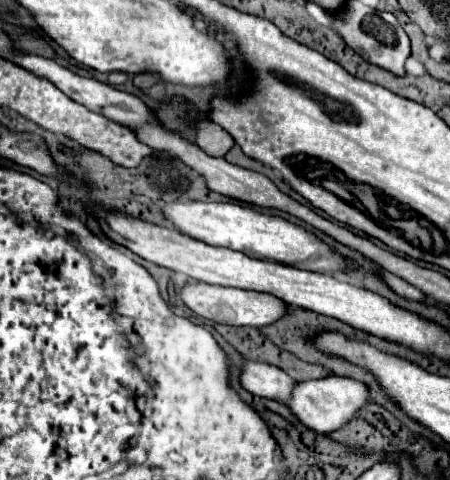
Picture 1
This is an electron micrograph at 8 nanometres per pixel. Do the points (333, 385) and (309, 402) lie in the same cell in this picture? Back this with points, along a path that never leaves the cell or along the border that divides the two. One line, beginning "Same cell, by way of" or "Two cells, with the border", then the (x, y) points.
Same cell, by way of (300, 394)

